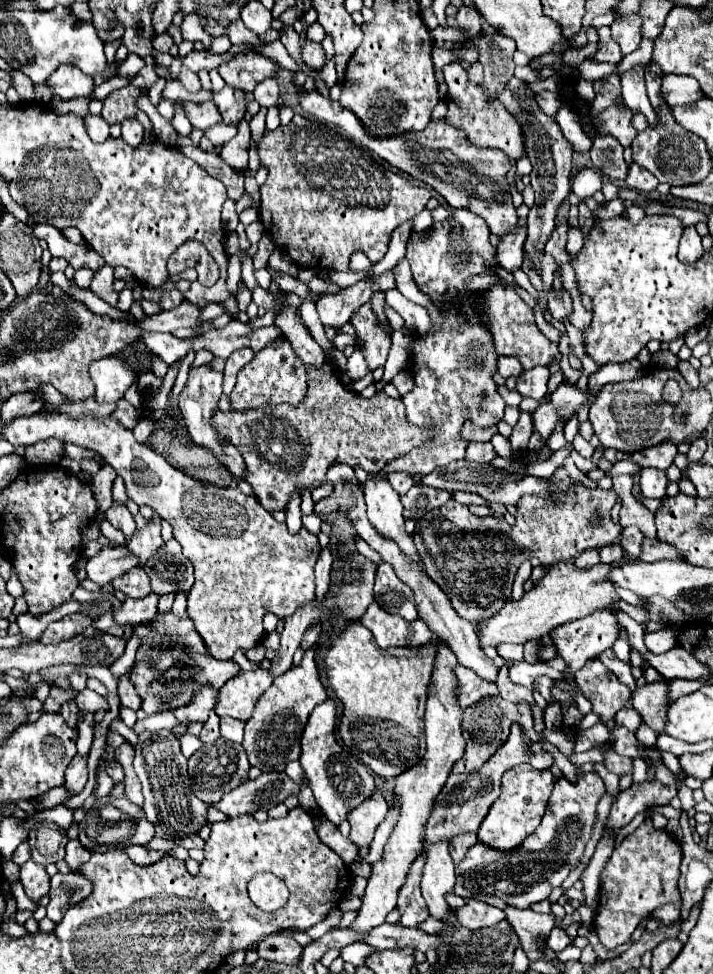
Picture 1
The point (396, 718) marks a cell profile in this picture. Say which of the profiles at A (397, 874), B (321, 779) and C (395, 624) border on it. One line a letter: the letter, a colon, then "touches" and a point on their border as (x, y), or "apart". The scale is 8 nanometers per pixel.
A: touches (424, 713)
B: touches (361, 761)
C: touches (390, 646)

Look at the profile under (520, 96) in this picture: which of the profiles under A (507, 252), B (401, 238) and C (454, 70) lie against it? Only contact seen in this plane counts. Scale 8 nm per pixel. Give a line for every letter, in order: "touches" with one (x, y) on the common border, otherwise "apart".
A: touches (526, 237)
B: apart
C: touches (517, 122)

